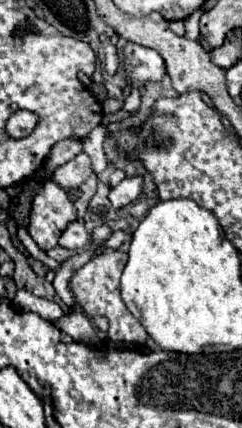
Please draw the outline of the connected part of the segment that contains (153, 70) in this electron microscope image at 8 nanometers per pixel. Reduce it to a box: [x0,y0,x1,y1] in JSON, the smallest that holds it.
[120,42,166,90]

